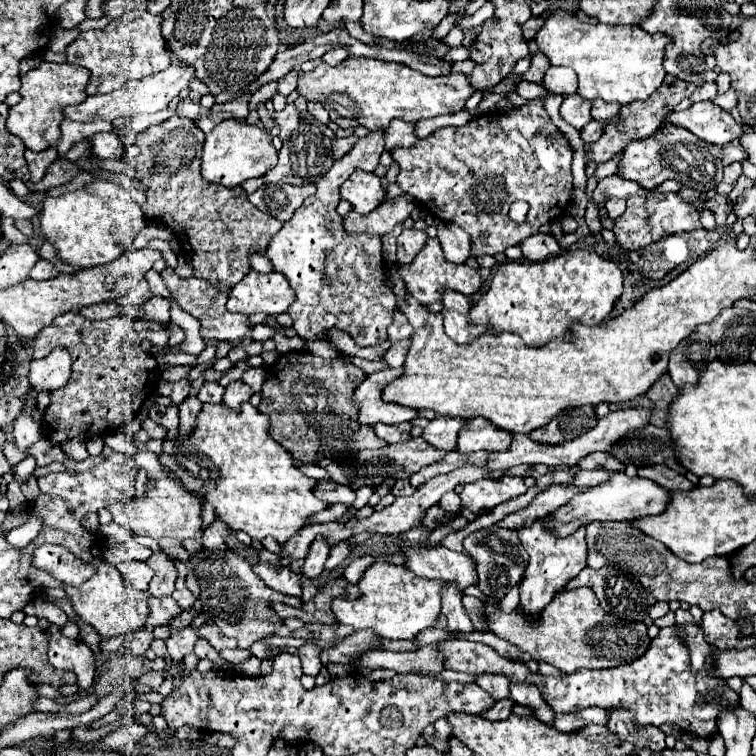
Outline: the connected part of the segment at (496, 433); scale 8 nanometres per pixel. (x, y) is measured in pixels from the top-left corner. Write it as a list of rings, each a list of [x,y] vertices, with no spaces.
[[[472,418],[468,422],[468,428],[460,432],[458,436],[458,450],[460,452],[476,452],[476,450],[488,450],[488,452],[502,452],[510,448],[514,434],[506,432],[486,418]]]

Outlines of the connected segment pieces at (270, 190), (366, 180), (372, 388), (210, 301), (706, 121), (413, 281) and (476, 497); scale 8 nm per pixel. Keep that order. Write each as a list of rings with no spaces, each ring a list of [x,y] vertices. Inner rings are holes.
[[[266,184],[266,186],[258,188],[254,194],[250,194],[248,200],[258,210],[286,222],[302,206],[302,202],[314,192],[316,192],[314,184],[304,184],[304,186]]]
[[[356,170],[340,188],[340,196],[352,204],[358,214],[370,214],[384,200],[384,188],[380,190],[380,178],[376,174]]]
[[[392,368],[368,376],[358,386],[354,400],[360,406],[358,420],[362,424],[374,426],[374,424],[382,422],[382,424],[394,424],[396,426],[396,424],[402,424],[402,422],[410,422],[418,416],[418,410],[414,410],[414,408],[406,408],[406,406],[398,406],[398,404],[386,404],[382,400],[382,390],[390,382],[388,372],[392,372]]]
[[[166,268],[162,274],[166,288],[170,290],[172,298],[178,302],[178,306],[192,314],[194,318],[200,320],[200,334],[202,338],[216,338],[216,340],[226,340],[232,346],[248,346],[254,338],[252,338],[252,324],[248,322],[246,314],[232,314],[226,310],[226,300],[228,294],[220,292],[218,286],[210,284],[208,280],[200,280],[196,276],[190,278],[180,278],[172,268]]]
[[[710,100],[696,102],[684,112],[672,112],[670,120],[680,126],[686,124],[686,128],[696,134],[700,140],[716,146],[734,142],[744,132],[742,124],[738,124],[730,112],[718,108]]]
[[[428,238],[428,242],[424,244],[424,248],[416,254],[416,258],[402,266],[402,264],[396,264],[394,266],[400,276],[404,278],[410,294],[420,302],[420,304],[432,304],[432,302],[438,302],[442,300],[442,294],[446,288],[452,288],[456,292],[462,292],[464,296],[470,296],[470,294],[476,294],[480,288],[482,288],[482,278],[480,278],[480,272],[474,270],[474,268],[468,268],[466,264],[452,264],[444,258],[444,252],[440,248],[440,242],[438,238]]]
[[[502,476],[498,480],[484,478],[472,484],[466,484],[464,490],[460,492],[462,498],[462,508],[470,512],[478,510],[492,510],[494,506],[508,502],[520,494],[526,494],[526,484],[520,476]]]

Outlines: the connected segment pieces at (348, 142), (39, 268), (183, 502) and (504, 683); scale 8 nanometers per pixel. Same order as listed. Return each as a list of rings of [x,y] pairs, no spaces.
[[[348,136],[348,138],[334,138],[332,140],[332,158],[340,160],[344,154],[348,154],[348,150],[352,150],[352,146],[358,142],[356,136]]]
[[[38,260],[36,264],[34,264],[34,268],[30,270],[30,278],[32,280],[48,280],[48,278],[54,278],[54,276],[58,276],[60,272],[50,264],[50,262],[46,262],[46,260]]]
[[[138,452],[134,456],[134,462],[140,468],[146,468],[148,472],[148,480],[156,484],[156,488],[146,488],[146,494],[136,500],[136,502],[114,502],[108,510],[114,516],[114,522],[122,524],[124,528],[128,528],[130,532],[134,532],[136,536],[146,536],[146,538],[174,538],[176,542],[182,542],[186,538],[200,538],[202,536],[202,504],[196,496],[188,494],[186,490],[182,490],[180,484],[176,484],[172,478],[168,478],[162,472],[162,466],[158,462],[158,456],[154,452]]]
[[[476,676],[476,682],[494,698],[494,700],[504,700],[510,696],[510,686],[506,678],[498,676]]]

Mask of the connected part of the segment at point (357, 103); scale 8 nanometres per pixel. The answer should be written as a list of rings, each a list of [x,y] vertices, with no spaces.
[[[350,56],[338,66],[328,66],[322,62],[312,72],[300,76],[298,92],[306,100],[320,102],[330,112],[330,120],[340,128],[364,126],[374,132],[384,130],[394,118],[418,122],[422,118],[460,112],[466,100],[474,94],[474,88],[470,86],[466,74],[426,76],[398,62]]]

